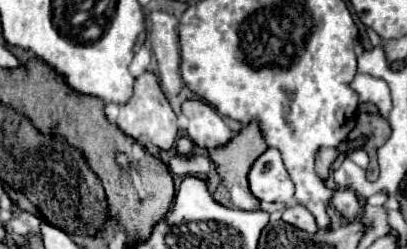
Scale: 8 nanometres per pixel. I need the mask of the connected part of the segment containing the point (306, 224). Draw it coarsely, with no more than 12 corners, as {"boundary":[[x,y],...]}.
{"boundary":[[293,205],[283,211],[283,219],[307,233],[317,233],[315,217]]}

